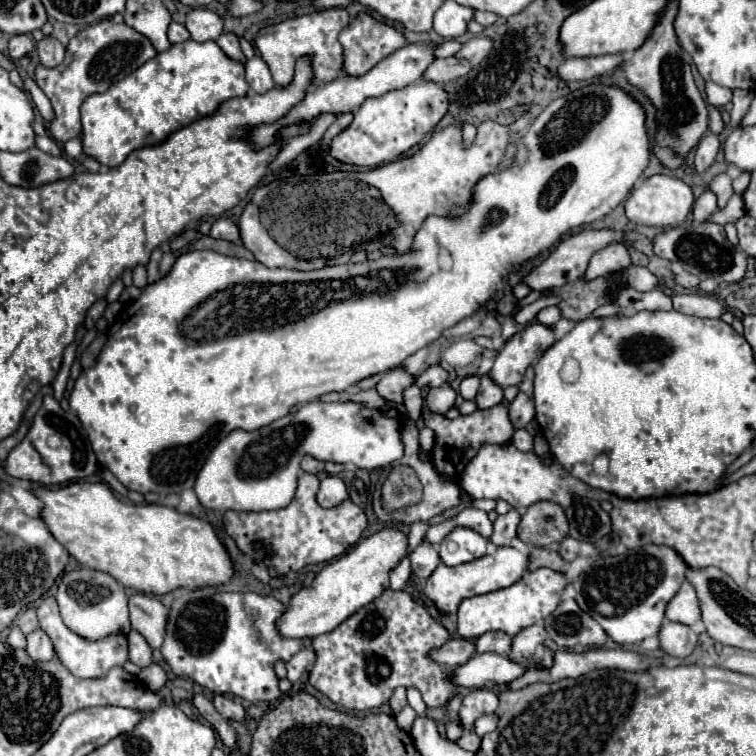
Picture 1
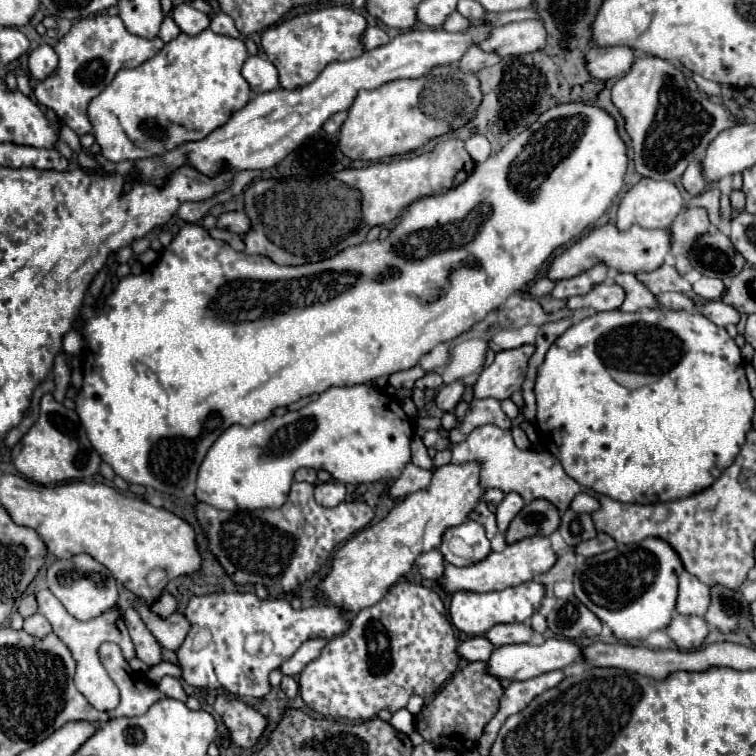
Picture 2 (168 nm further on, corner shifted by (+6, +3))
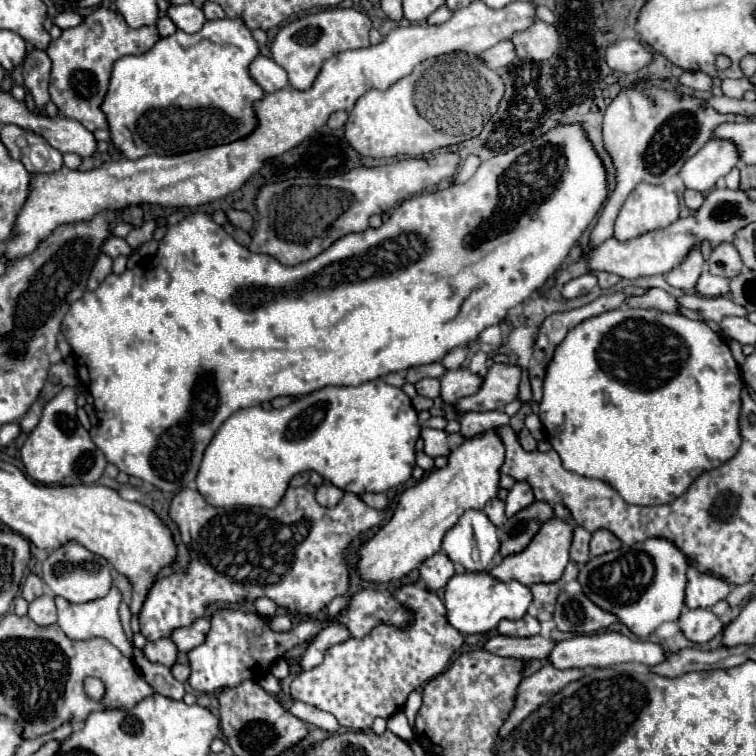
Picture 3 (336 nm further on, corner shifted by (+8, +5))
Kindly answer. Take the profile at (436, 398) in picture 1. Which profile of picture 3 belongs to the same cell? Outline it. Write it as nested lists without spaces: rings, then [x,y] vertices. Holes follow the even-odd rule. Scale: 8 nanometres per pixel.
[[[455,369],[455,371],[445,371],[441,377],[441,399],[449,405],[455,405],[459,399],[477,393],[481,385],[481,377],[467,371],[467,369]]]

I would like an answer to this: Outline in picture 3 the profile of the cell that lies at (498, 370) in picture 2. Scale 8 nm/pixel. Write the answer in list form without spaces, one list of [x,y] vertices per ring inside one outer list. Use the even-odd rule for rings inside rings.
[[[495,363],[483,377],[481,389],[475,395],[463,397],[457,411],[493,411],[503,409],[517,397],[521,367],[509,363]]]

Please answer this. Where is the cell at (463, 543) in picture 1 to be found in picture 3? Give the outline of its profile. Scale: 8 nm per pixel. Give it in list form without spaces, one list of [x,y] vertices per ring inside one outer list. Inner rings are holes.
[[[467,511],[443,537],[443,551],[469,571],[485,571],[499,549],[497,527],[483,511]]]

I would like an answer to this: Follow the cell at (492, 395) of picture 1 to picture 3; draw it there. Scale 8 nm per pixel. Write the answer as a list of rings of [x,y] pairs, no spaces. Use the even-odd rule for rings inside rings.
[[[469,411],[459,419],[459,423],[461,423],[461,433],[465,437],[473,437],[483,431],[507,425],[509,415],[503,411]]]

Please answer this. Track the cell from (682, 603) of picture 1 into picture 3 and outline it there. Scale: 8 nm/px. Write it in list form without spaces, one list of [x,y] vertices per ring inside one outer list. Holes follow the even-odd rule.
[[[689,567],[687,589],[685,589],[685,605],[689,609],[713,607],[727,595],[729,595],[729,585],[725,585],[725,581]]]

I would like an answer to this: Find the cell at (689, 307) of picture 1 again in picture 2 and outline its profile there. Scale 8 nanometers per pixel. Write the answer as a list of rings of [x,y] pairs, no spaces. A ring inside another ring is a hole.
[[[707,301],[707,303],[699,303],[697,307],[699,313],[703,313],[709,321],[713,321],[719,327],[727,327],[727,325],[737,325],[741,315],[727,303],[723,301]]]

